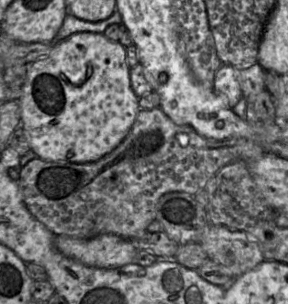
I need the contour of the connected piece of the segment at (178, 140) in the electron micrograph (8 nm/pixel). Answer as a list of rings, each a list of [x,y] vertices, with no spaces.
[[[160,108],[151,110],[140,109],[136,121],[132,126],[127,137],[113,151],[95,162],[89,163],[70,163],[70,162],[50,162],[41,158],[30,160],[20,169],[19,186],[23,195],[24,203],[35,219],[41,222],[55,235],[65,235],[80,239],[89,239],[101,234],[114,234],[123,238],[133,239],[141,237],[147,232],[149,224],[156,219],[156,208],[160,198],[171,192],[184,192],[194,195],[199,190],[206,187],[208,181],[226,164],[242,160],[244,162],[253,162],[261,158],[264,154],[270,153],[265,151],[258,143],[253,140],[235,137],[222,141],[217,141],[201,136],[192,127],[175,124]]]

